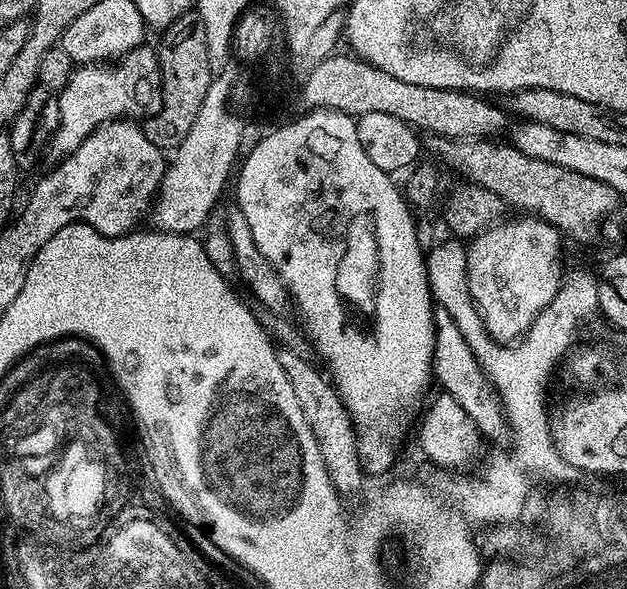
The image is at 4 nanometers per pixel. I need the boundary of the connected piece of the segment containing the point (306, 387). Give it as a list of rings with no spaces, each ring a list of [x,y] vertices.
[[[278,354],[285,376],[293,387],[293,395],[301,407],[301,415],[305,415],[305,423],[309,423],[309,431],[313,431],[313,439],[317,439],[317,447],[321,447],[321,459],[325,463],[325,471],[329,471],[329,479],[333,487],[341,495],[355,493],[363,485],[365,470],[359,461],[359,438],[351,416],[343,406],[339,392],[322,372],[314,369],[311,361],[301,359],[301,355]]]

